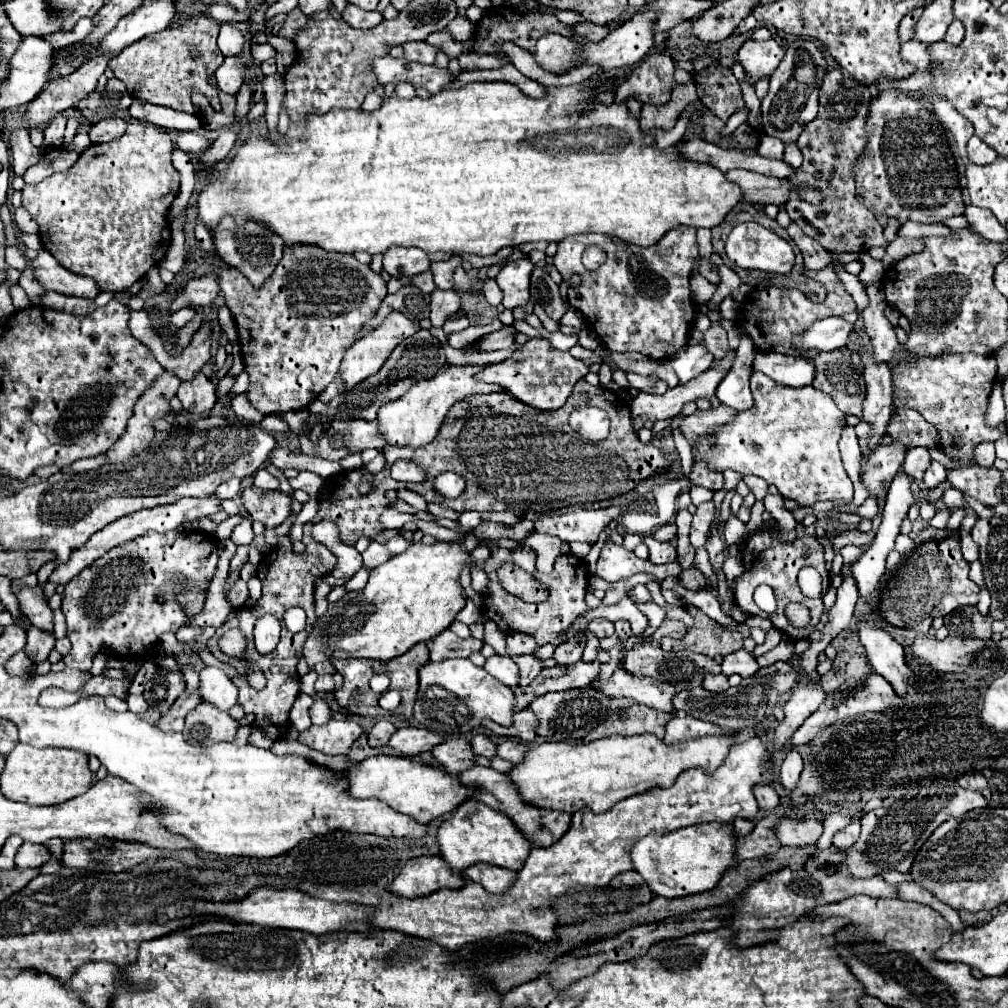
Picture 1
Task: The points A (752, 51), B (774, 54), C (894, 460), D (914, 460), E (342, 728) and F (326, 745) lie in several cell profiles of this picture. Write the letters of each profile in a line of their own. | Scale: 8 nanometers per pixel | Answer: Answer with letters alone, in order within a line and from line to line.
A B
C
D
E F

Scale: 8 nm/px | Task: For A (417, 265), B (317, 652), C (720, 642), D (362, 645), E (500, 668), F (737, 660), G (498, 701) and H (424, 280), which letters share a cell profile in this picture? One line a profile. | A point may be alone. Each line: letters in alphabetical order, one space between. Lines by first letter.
A
B D
C
E
F
G
H

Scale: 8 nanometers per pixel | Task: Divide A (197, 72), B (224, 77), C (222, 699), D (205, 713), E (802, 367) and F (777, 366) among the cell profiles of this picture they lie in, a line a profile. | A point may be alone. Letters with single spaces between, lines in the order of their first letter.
A
B
C
D
E F

